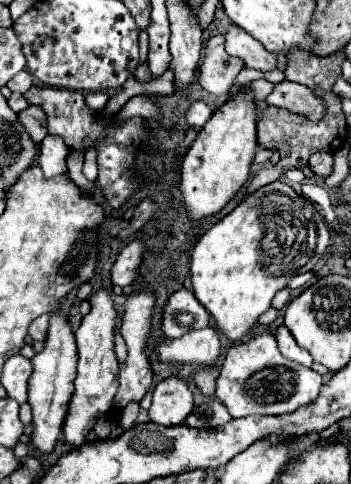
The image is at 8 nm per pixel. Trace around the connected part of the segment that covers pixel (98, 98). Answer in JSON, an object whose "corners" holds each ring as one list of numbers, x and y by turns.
{"corners":[[89,92,85,96,85,102,87,102,87,106,91,110,103,110,105,104,107,104,107,100,109,100,109,94,107,92]]}

